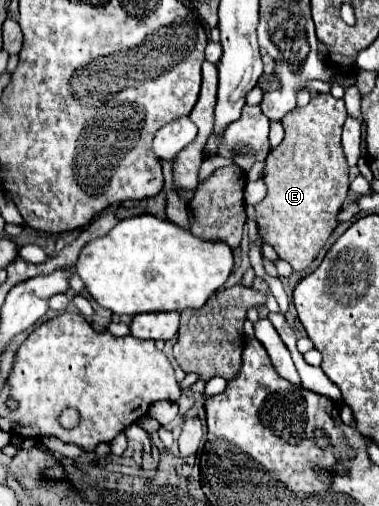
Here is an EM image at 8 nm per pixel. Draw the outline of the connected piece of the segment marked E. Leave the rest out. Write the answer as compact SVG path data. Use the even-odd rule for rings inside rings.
M315 95L309 105L295 107L287 117L283 117L281 125L285 129L283 141L271 149L267 157L265 167L265 185L267 185L267 197L255 205L257 209L257 223L261 229L261 237L265 243L273 245L277 255L293 265L295 271L301 271L309 267L309 263L315 259L319 249L329 239L331 231L337 225L337 213L341 211L347 191L349 191L349 165L343 157L343 145L341 145L341 129L347 119L345 103L341 99L335 99L333 95Z

